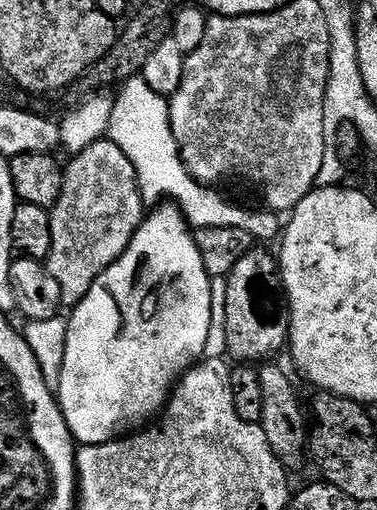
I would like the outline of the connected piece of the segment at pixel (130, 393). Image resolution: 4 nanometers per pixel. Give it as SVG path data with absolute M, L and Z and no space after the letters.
M172 202L161 203L155 210L149 211L140 221L140 228L134 234L127 250L97 278L94 286L90 286L86 298L82 298L82 302L78 302L71 309L72 316L67 317L65 362L58 381L58 399L70 434L77 445L108 444L112 440L127 437L143 429L167 405L180 377L205 355L203 352L208 348L208 339L212 336L212 284L213 277L209 276L202 262L202 254L196 245L193 229L185 220L184 213Z

